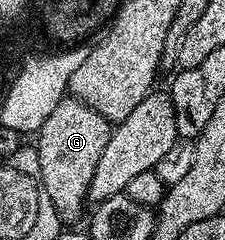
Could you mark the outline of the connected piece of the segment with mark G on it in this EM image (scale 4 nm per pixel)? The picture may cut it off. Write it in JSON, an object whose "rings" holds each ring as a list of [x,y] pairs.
{"rings":[[[72,95],[66,97],[47,115],[43,127],[35,134],[35,146],[39,155],[39,180],[43,194],[51,199],[62,222],[77,221],[87,209],[91,187],[91,175],[95,175],[95,163],[107,147],[111,123],[103,115]]]}

